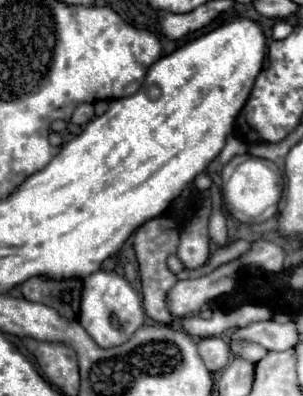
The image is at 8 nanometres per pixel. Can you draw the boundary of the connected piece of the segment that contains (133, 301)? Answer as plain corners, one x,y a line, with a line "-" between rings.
97,271
83,279
79,321
99,347
115,347
125,343
143,325
145,311
137,291
133,291
125,277
113,271

